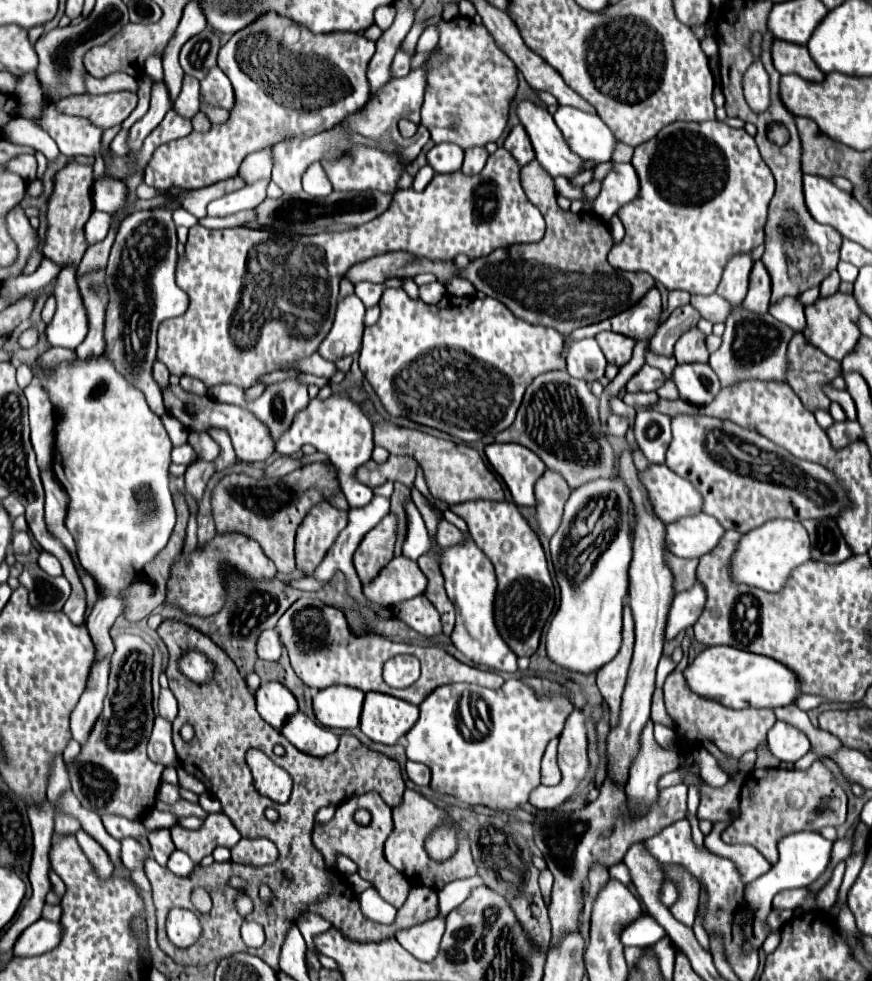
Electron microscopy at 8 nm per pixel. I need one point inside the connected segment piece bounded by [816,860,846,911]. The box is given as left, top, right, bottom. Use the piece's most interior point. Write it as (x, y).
(826, 898)

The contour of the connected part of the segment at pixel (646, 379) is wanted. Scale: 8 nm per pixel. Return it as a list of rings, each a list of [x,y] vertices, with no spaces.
[[[644,364],[626,384],[628,392],[652,392],[658,390],[658,386],[662,386],[664,382],[664,374],[648,364]]]

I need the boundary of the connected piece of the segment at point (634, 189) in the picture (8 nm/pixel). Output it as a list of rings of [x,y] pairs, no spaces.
[[[612,162],[610,172],[602,180],[600,196],[594,202],[594,212],[608,222],[624,204],[636,198],[640,190],[638,176],[632,164],[616,164]]]

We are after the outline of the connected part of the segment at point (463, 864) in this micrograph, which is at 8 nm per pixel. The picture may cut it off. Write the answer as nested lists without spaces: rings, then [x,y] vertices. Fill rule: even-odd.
[[[406,790],[404,792],[404,798],[400,802],[400,806],[394,806],[392,808],[392,816],[394,816],[394,828],[386,840],[386,846],[384,846],[384,854],[386,854],[386,860],[400,872],[404,874],[412,884],[424,884],[428,888],[444,888],[448,882],[456,880],[456,878],[470,878],[472,874],[476,874],[476,866],[472,862],[472,854],[470,854],[470,844],[468,844],[468,838],[466,838],[466,832],[460,830],[452,818],[446,814],[446,810],[434,806],[430,800],[426,800],[424,796],[420,796],[418,792],[414,790]],[[440,824],[452,824],[458,834],[460,834],[460,846],[458,846],[458,852],[446,860],[446,862],[434,862],[426,850],[424,850],[424,840],[426,836]]]

